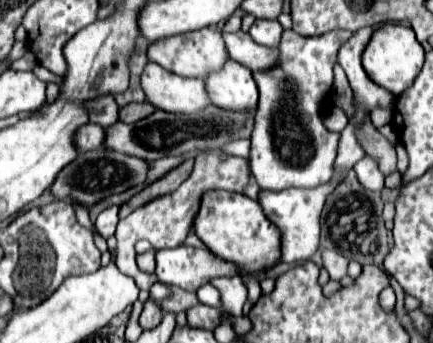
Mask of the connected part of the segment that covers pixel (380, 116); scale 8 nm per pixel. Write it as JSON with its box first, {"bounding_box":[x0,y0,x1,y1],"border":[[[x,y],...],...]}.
{"bounding_box":[371,108,393,128],"border":[[[373,108],[373,110],[371,110],[371,122],[373,122],[377,128],[379,128],[379,126],[385,126],[385,124],[391,122],[391,114],[393,114],[393,112],[391,112],[389,108],[387,108],[387,110],[385,110],[385,108]]]}

